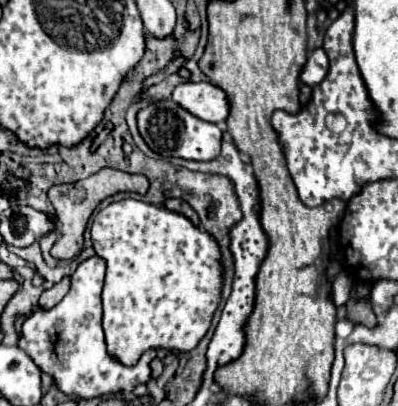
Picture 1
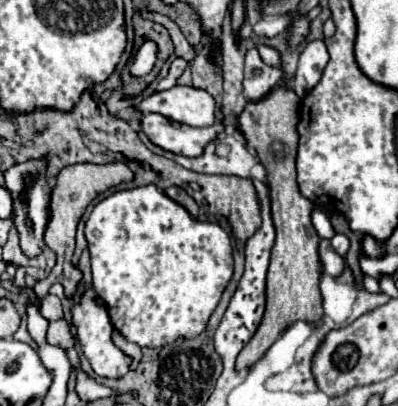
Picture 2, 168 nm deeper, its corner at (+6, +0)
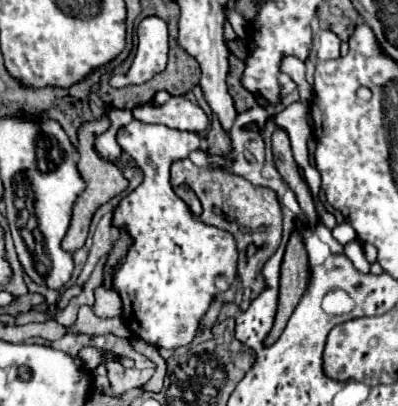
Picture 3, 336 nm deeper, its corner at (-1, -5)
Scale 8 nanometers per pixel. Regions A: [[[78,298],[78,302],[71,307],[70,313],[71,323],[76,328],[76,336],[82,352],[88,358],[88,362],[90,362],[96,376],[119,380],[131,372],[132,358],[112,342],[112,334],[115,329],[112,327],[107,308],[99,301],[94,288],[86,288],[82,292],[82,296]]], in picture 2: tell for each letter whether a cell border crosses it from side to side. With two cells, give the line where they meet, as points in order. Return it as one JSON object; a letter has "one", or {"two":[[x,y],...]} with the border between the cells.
{"A":"one"}

